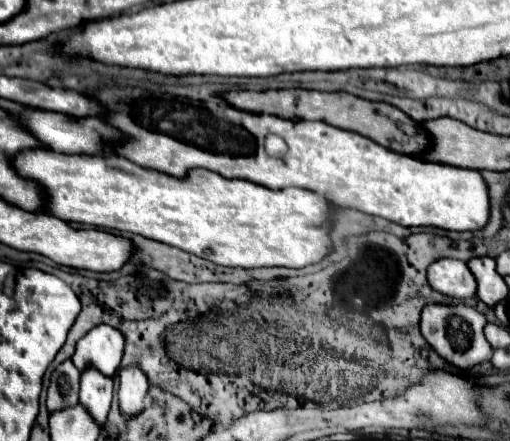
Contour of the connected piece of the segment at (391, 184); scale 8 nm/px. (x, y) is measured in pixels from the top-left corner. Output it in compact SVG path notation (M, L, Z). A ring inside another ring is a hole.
M105 87L91 95L103 101L103 105L111 111L107 123L117 127L129 137L125 145L117 145L117 153L135 161L137 165L159 169L175 177L183 177L193 167L203 167L227 179L249 179L269 189L285 187L313 189L323 193L335 205L377 215L403 227L421 225L445 231L479 231L489 223L491 215L489 187L485 185L485 179L481 177L479 171L457 169L441 163L405 157L403 153L393 153L389 149L381 149L381 145L373 145L373 141L361 137L359 133L349 133L345 129L337 129L321 121L289 121L273 115L253 115L229 105L191 101L185 97L149 93L133 87ZM267 133L281 135L287 141L289 151L283 159L273 159L263 151L263 137Z

